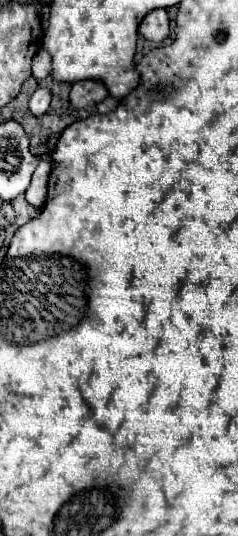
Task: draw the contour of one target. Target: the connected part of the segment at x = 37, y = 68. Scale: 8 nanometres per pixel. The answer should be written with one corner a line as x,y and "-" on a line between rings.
42,48
42,50
34,56
32,76
34,76
36,80
42,80
42,78
46,78
50,72
52,72
52,58
50,58
50,54

